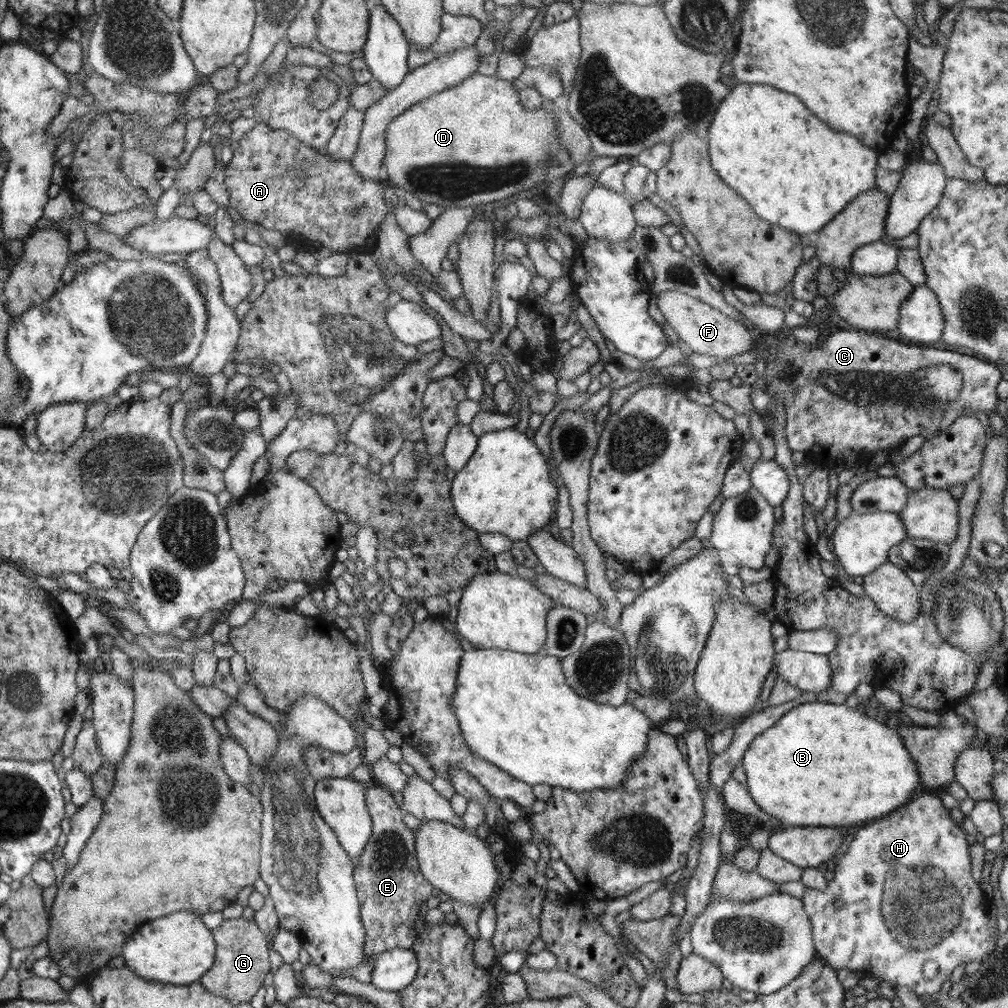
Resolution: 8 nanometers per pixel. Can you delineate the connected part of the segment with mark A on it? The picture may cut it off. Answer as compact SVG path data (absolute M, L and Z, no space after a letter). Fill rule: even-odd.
M258 122L242 136L240 146L234 150L224 172L230 204L232 208L236 208L243 220L256 222L268 230L279 230L284 234L287 244L297 250L324 246L334 253L370 253L376 244L379 226L391 210L387 199L389 187L383 180L366 180L352 168L349 161L335 160L332 163L324 151L310 148L291 132L274 130L262 122ZM298 171L302 171L300 180L294 180L292 173Z

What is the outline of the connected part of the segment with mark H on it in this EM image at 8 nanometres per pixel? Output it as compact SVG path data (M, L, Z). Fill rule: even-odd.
M919 793L911 798L906 805L900 806L885 817L874 819L866 825L853 829L854 838L850 842L848 851L842 858L838 858L834 869L834 878L828 882L826 890L806 888L801 900L813 927L814 946L819 956L828 966L834 970L848 969L857 974L886 979L886 981L890 982L890 985L894 985L896 988L908 986L917 995L931 995L946 989L949 976L960 963L967 964L974 960L982 961L994 950L997 939L994 933L989 932L988 925L990 900L983 896L979 883L974 881L972 877L970 844L968 844L966 834L961 830L961 826L952 820L950 812L951 810L943 804L943 800L937 795ZM927 960L934 960L939 964L938 974L930 980L926 980L922 974L922 968Z

